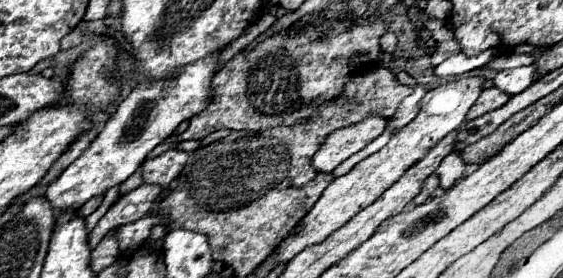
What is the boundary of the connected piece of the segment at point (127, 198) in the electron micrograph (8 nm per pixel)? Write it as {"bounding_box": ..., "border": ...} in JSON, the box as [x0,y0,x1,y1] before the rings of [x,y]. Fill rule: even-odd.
{"bounding_box":[89,184,161,250],"border":[[[141,184],[137,190],[125,194],[119,202],[115,202],[107,210],[107,214],[99,220],[99,224],[89,234],[89,248],[93,250],[111,228],[143,218],[151,210],[151,206],[159,194],[161,194],[159,186],[145,186],[145,184]]]}

